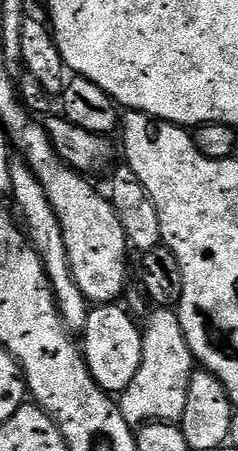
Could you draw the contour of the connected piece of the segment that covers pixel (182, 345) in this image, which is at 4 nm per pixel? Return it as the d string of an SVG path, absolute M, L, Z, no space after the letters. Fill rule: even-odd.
M173 308L150 309L149 319L143 322L143 360L135 380L119 395L119 405L127 424L140 428L147 422L180 423L183 408L187 408L187 388L195 373L195 359L187 338L183 336L181 321Z

